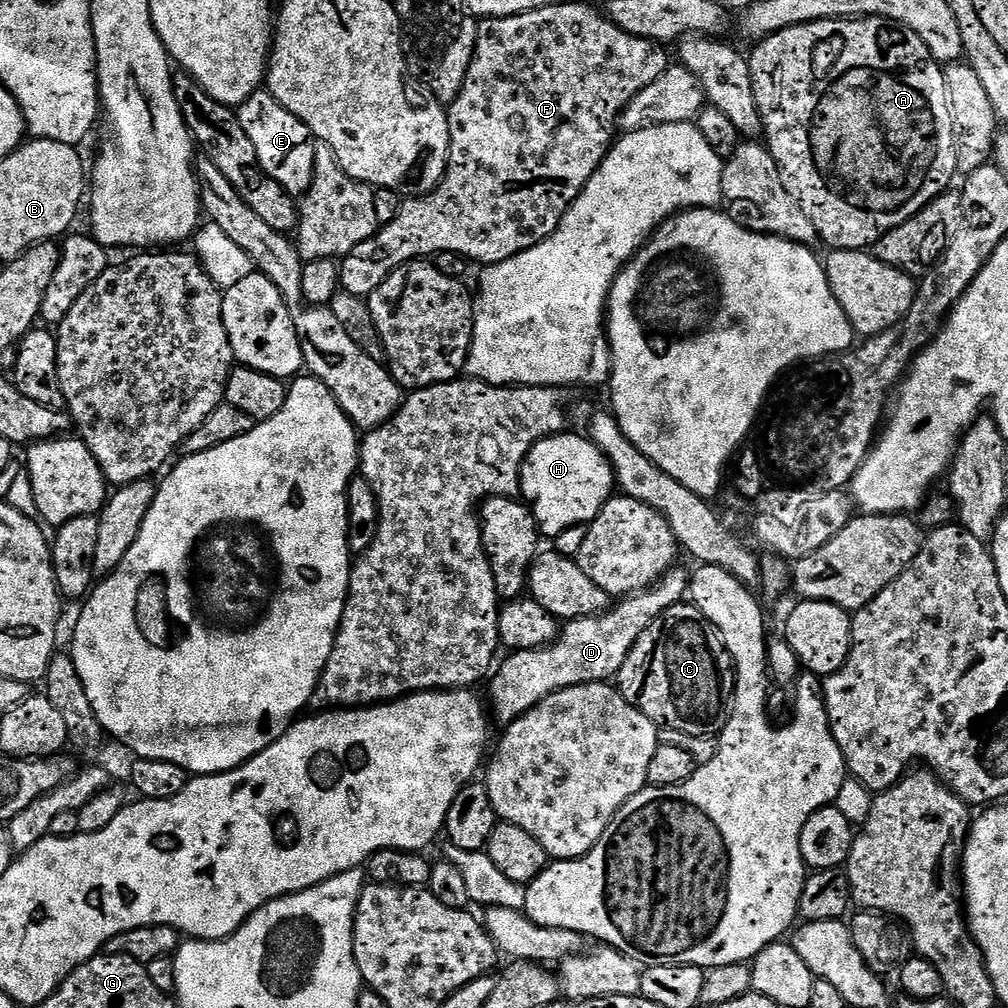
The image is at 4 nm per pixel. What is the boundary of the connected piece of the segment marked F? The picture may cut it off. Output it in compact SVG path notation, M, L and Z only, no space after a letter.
M554 2L545 8L535 8L522 14L489 16L481 19L476 25L476 49L470 62L470 70L466 70L466 82L448 112L452 151L448 154L448 168L440 179L440 185L424 196L405 199L396 212L394 222L383 225L376 235L354 246L354 250L350 250L350 254L339 261L341 289L355 296L367 298L374 290L378 290L378 286L382 286L382 282L386 282L388 275L398 266L421 258L435 258L439 252L457 252L469 261L477 260L480 266L491 266L506 262L530 250L535 244L541 244L550 234L554 234L568 207L576 201L578 194L582 194L586 182L590 182L590 178L607 156L609 148L614 143L612 131L617 131L621 112L640 91L650 86L650 82L654 82L654 78L658 78L658 74L662 74L668 68L670 57L664 52L667 51L655 40L626 34L614 21L609 20L601 9L599 12L588 4Z

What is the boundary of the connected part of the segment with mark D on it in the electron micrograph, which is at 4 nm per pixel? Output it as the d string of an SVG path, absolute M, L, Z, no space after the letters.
M674 566L651 588L623 597L598 616L567 621L559 629L556 639L545 648L509 651L508 657L499 661L498 667L487 681L486 700L495 723L497 720L500 726L511 724L522 714L538 706L538 702L563 688L579 684L599 684L615 678L622 670L622 662L626 662L634 642L638 642L646 626L650 626L650 622L670 610L670 606L685 599L690 574L680 567Z

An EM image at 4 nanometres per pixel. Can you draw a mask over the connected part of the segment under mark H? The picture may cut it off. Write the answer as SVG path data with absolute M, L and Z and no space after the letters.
M565 430L558 436L539 440L524 460L520 471L520 496L532 509L541 537L554 538L562 530L592 523L592 519L611 500L617 487L612 464L591 438L571 436Z

